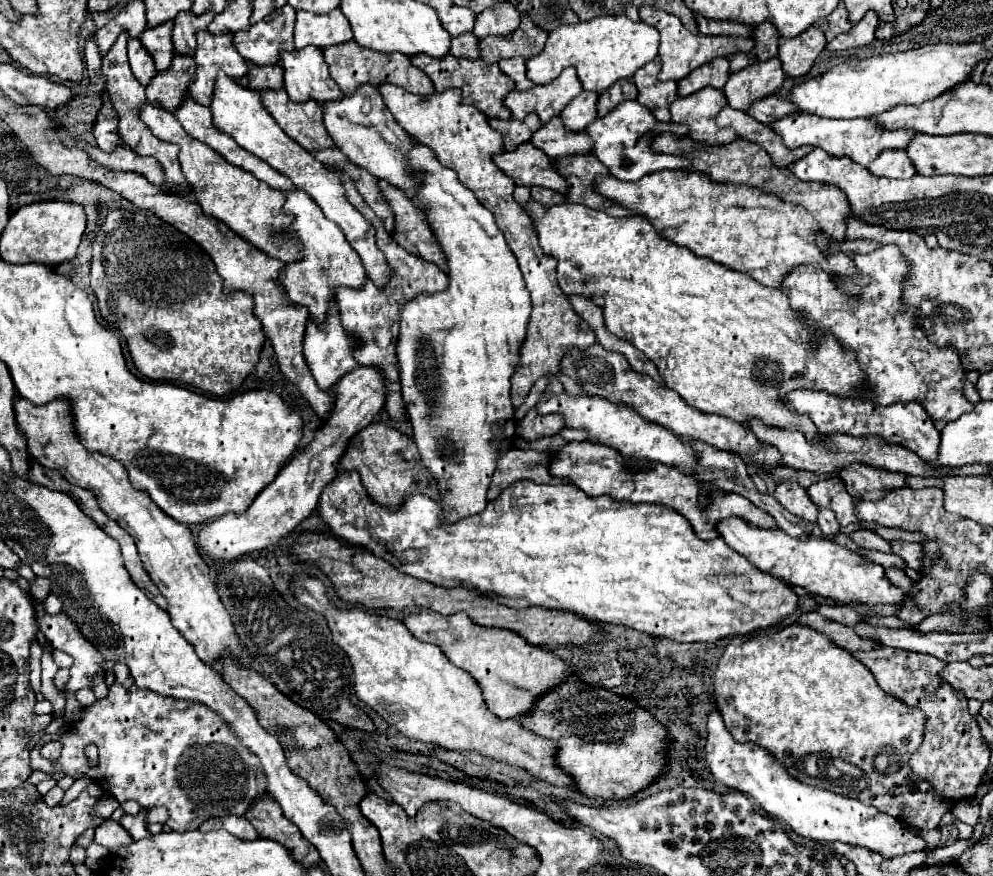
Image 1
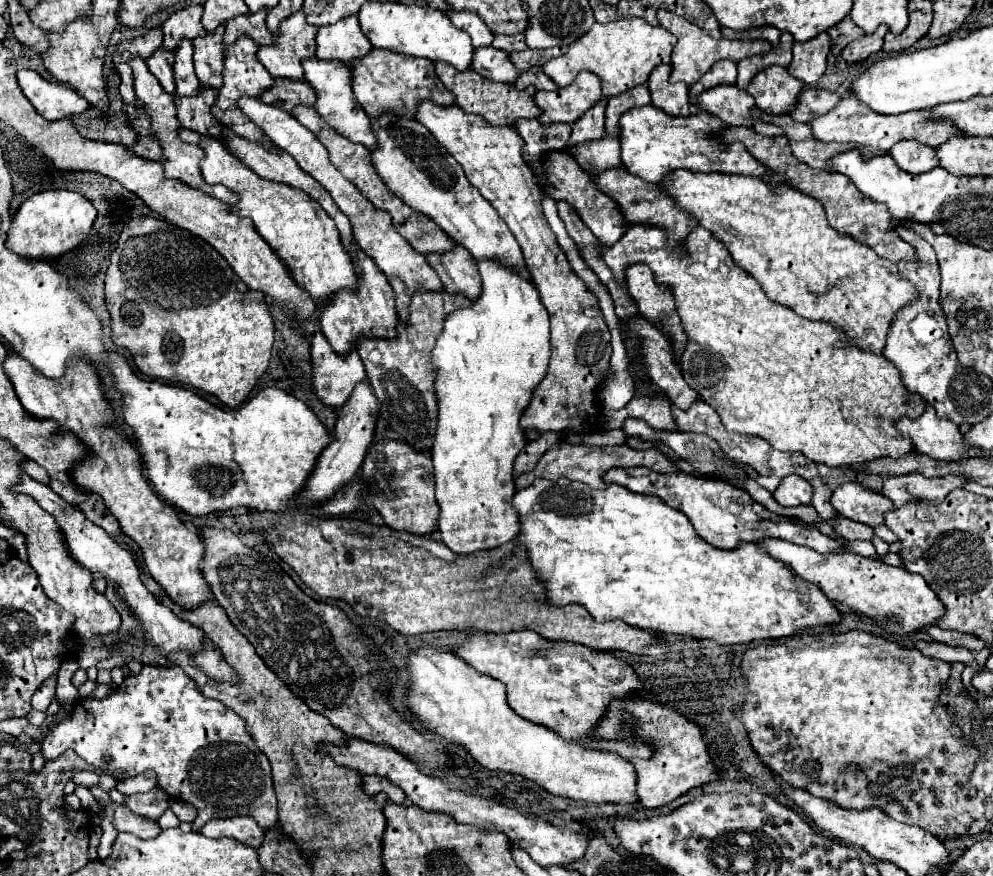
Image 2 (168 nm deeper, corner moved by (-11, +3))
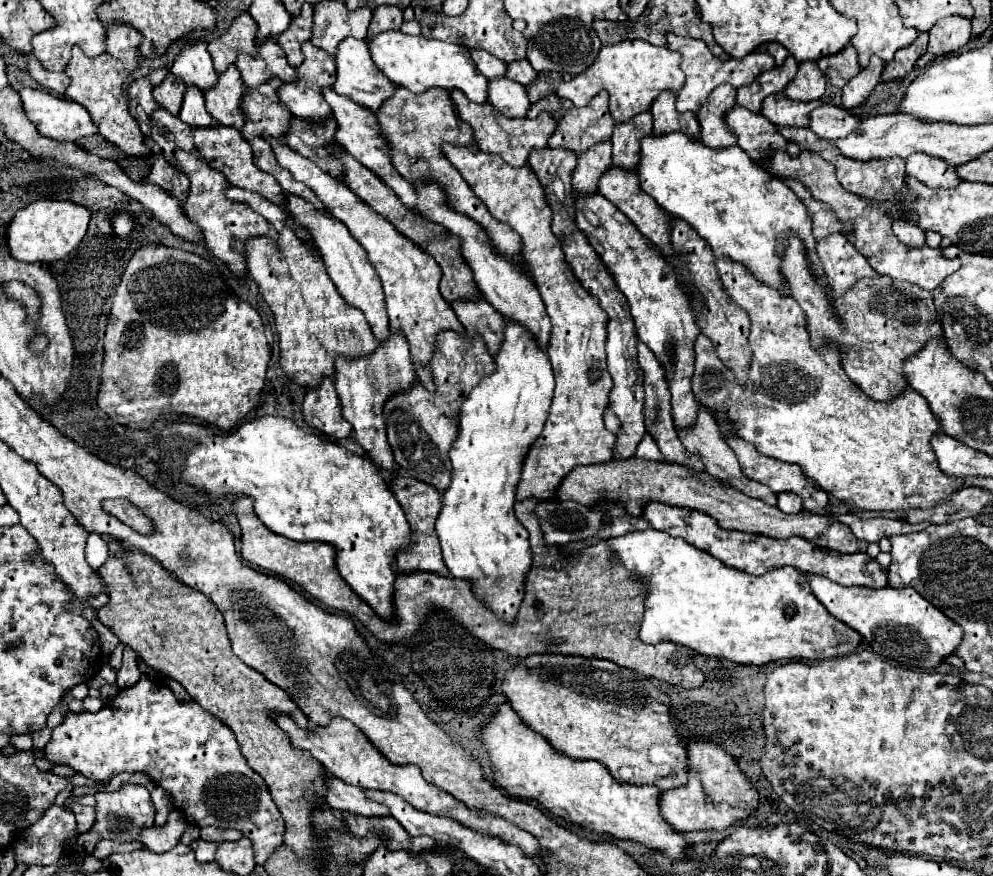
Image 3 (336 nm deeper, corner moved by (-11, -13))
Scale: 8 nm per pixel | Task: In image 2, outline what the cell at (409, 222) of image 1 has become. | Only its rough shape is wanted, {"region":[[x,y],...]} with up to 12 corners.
{"region":[[463,246],[427,256],[445,292],[481,294],[477,262]]}

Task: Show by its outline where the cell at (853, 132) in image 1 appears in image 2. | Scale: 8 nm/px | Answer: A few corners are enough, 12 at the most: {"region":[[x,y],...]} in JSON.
{"region":[[857,98],[811,120],[823,142],[891,150],[899,140],[933,148],[965,136],[927,110],[877,114]]}

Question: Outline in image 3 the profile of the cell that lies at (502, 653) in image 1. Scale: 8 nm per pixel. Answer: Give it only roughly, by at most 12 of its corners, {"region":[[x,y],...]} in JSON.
{"region":[[533,654],[517,716],[622,783],[687,782],[669,698],[609,660]]}

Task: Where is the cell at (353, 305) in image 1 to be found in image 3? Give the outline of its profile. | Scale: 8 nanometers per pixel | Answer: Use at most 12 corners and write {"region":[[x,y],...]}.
{"region":[[439,332],[429,370],[385,402],[399,468],[443,494],[461,398],[493,356],[479,334]]}

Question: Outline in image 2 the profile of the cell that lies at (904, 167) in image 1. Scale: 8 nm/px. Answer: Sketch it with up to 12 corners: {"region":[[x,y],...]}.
{"region":[[901,140],[889,152],[911,174],[939,166],[935,148]]}

